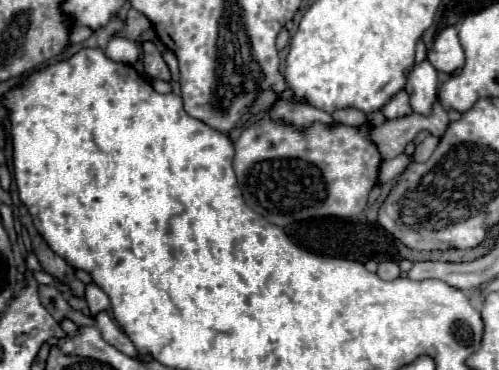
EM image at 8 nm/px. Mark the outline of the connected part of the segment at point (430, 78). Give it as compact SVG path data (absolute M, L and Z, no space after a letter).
M428 60L412 68L406 80L406 92L410 96L410 106L414 114L430 116L432 106L438 98L438 72Z

